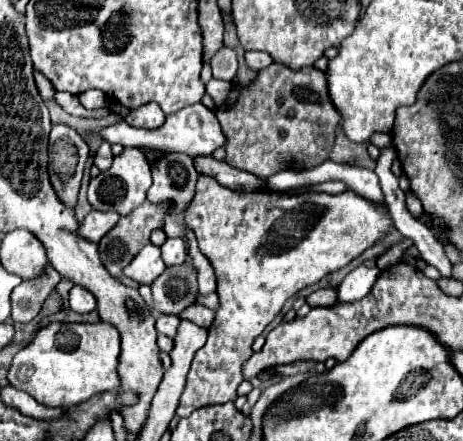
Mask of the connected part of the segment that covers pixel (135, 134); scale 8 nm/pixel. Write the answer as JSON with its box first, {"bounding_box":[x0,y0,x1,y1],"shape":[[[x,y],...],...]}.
{"bounding_box":[103,103,225,157],"shape":[[[203,103],[189,105],[173,115],[167,115],[167,121],[161,129],[151,131],[151,129],[133,129],[125,121],[115,123],[107,129],[103,129],[103,139],[109,143],[121,143],[123,147],[143,147],[143,149],[157,149],[157,151],[177,151],[177,153],[187,153],[191,157],[195,155],[211,155],[215,149],[225,145],[225,135],[223,129],[211,109],[207,109]]]}

